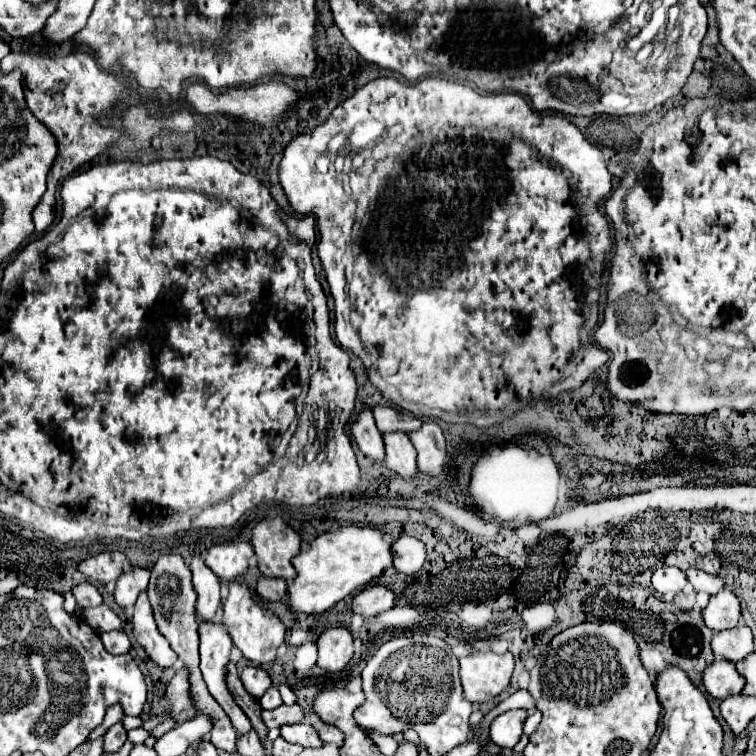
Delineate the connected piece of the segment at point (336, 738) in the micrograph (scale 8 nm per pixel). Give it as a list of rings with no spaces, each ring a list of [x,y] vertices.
[[[316,721],[314,723],[314,729],[318,731],[318,735],[320,735],[320,739],[324,743],[334,743],[334,745],[340,747],[342,741],[344,741],[344,733],[338,727],[334,727],[334,725],[328,725],[324,721]]]

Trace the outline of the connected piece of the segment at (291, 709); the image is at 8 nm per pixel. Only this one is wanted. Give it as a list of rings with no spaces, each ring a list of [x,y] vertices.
[[[280,705],[272,711],[262,711],[262,721],[266,727],[280,727],[290,723],[300,723],[304,719],[304,711],[298,705]]]

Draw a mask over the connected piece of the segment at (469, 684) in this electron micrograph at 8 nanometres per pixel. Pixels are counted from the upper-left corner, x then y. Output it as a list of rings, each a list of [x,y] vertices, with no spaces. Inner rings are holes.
[[[474,653],[460,661],[460,679],[464,687],[464,699],[470,703],[484,703],[500,695],[512,677],[514,657],[512,653]]]

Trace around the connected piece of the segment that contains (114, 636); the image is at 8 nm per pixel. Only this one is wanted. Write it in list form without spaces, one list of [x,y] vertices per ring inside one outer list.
[[[108,631],[108,633],[102,633],[100,639],[102,639],[108,653],[120,655],[120,653],[130,651],[130,639],[128,639],[128,635],[124,631]]]

